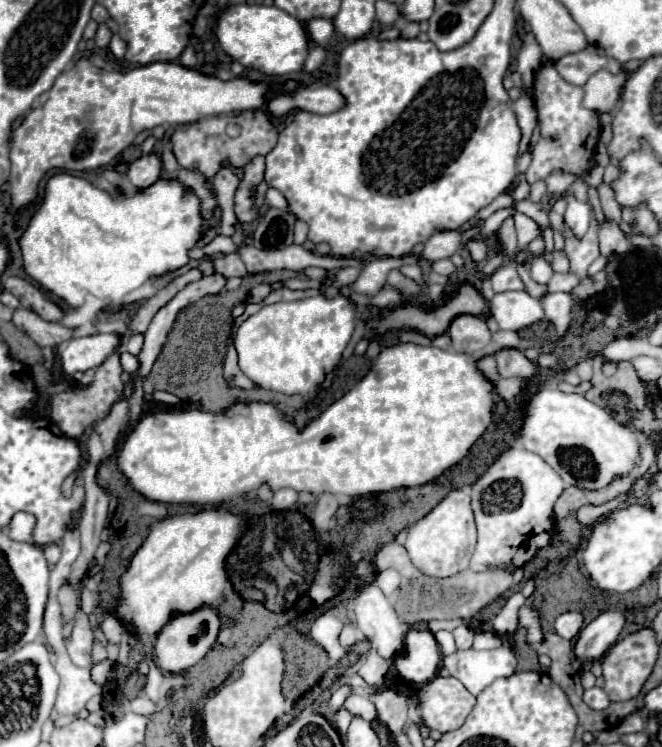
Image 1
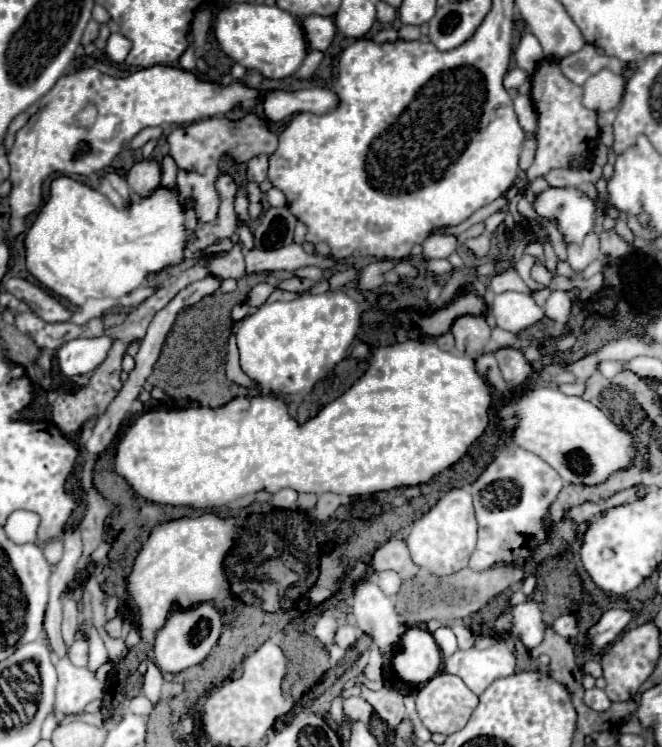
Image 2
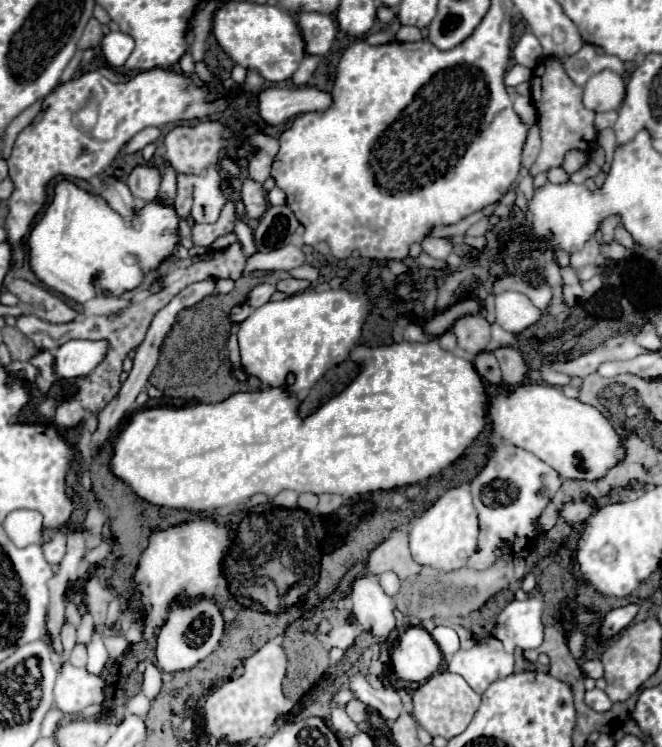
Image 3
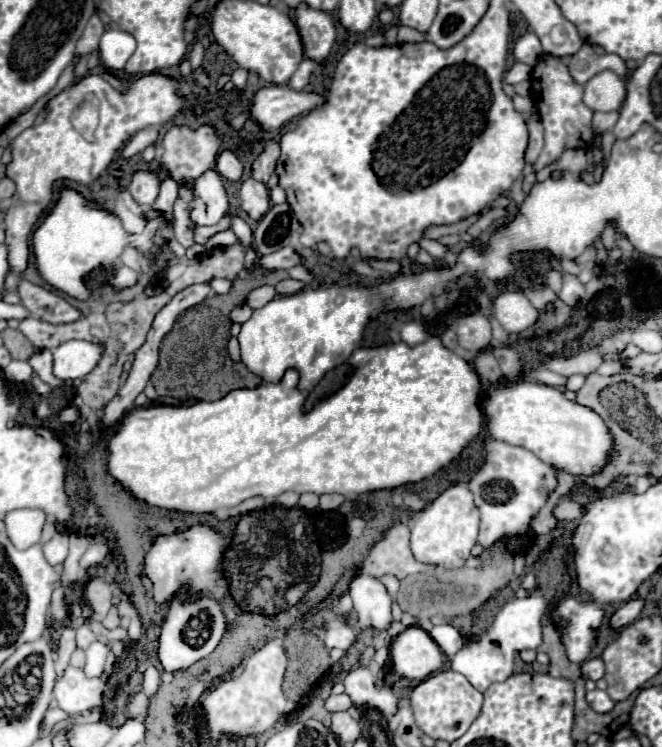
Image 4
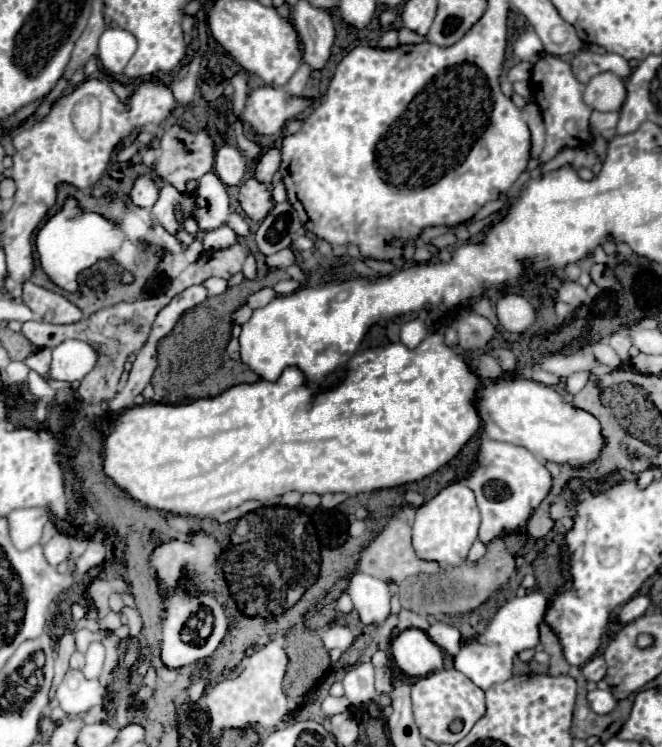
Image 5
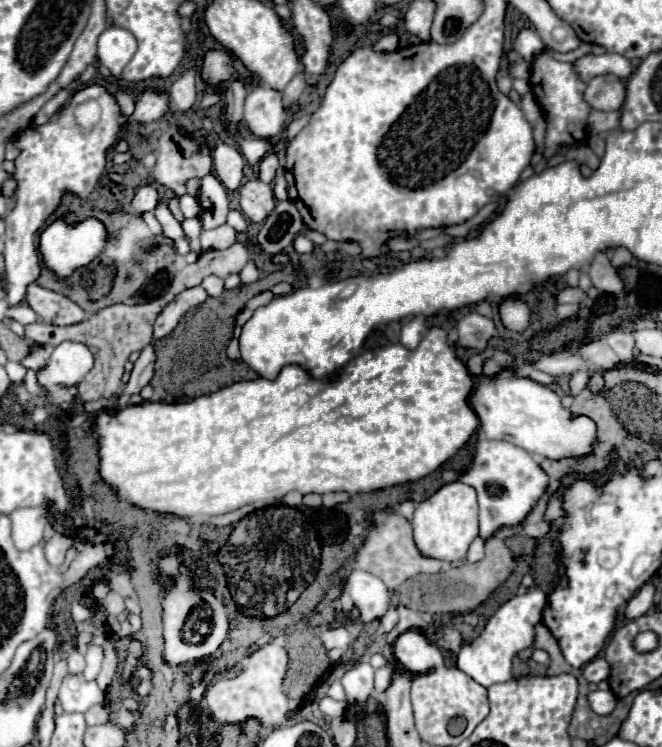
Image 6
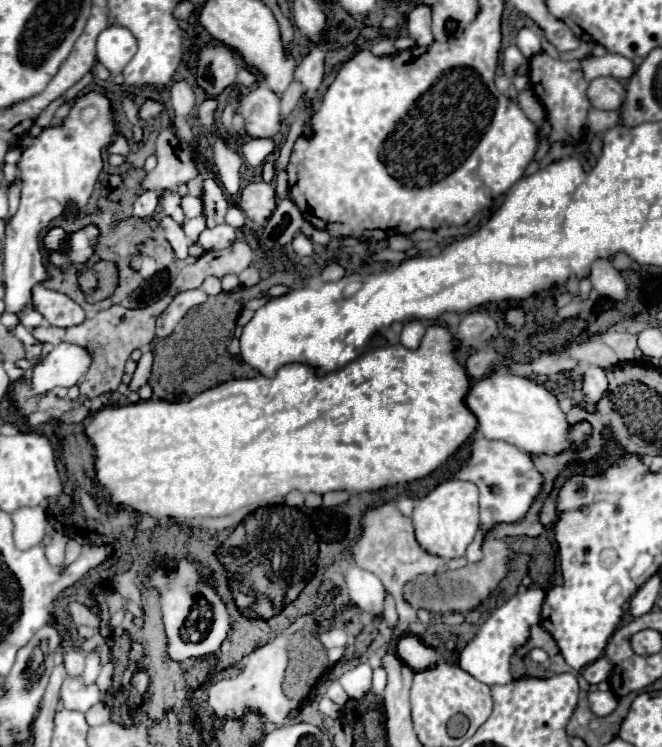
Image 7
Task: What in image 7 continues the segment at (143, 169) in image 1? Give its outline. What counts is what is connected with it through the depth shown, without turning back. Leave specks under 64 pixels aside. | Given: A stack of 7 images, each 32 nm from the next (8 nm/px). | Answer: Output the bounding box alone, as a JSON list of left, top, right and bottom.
[134,190,158,218]

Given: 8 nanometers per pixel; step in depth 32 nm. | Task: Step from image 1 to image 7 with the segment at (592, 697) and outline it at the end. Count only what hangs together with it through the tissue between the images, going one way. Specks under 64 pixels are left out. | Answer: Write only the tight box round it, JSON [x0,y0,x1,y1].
[588,692,618,716]

